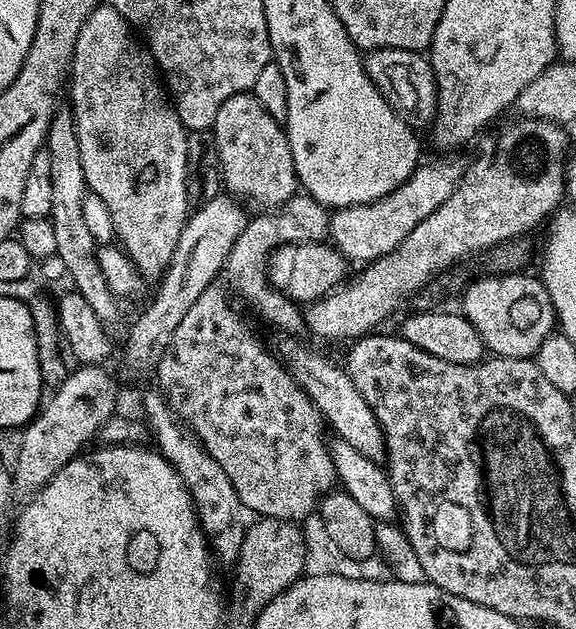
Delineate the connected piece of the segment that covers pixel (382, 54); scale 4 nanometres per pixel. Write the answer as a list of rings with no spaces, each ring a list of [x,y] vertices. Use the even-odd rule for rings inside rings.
[[[373,48],[363,56],[363,65],[377,90],[393,106],[395,111],[402,114],[407,123],[416,130],[426,129],[434,121],[435,113],[439,110],[439,91],[435,81],[435,71],[431,69],[430,59],[423,52],[410,52],[400,48]]]

